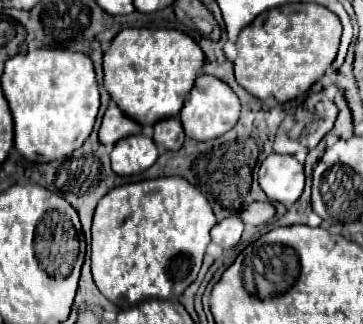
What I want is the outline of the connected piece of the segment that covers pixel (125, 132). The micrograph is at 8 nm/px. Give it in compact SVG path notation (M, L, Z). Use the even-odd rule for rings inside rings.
M111 102L105 116L103 116L101 128L99 128L99 140L107 148L111 148L121 138L131 136L131 134L139 134L139 132L141 132L141 124L135 122L133 118L129 118L127 114L123 114L119 110L119 106L115 102Z

